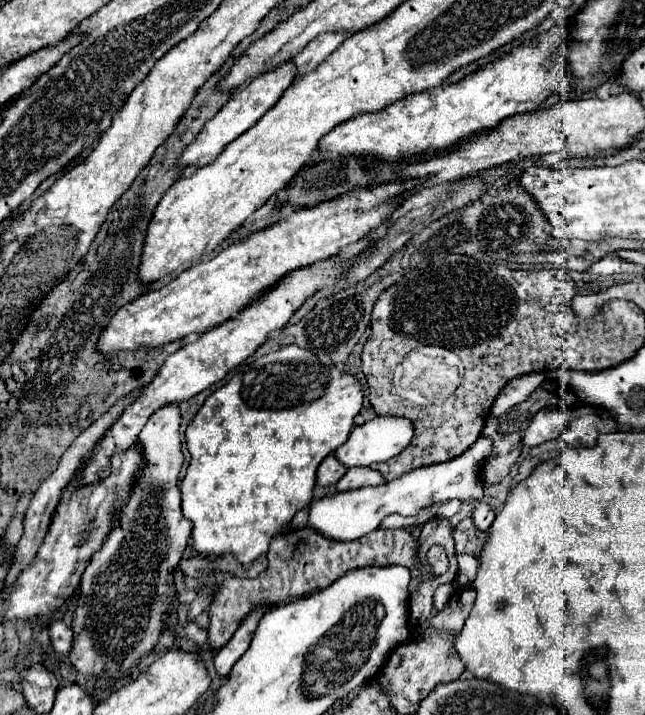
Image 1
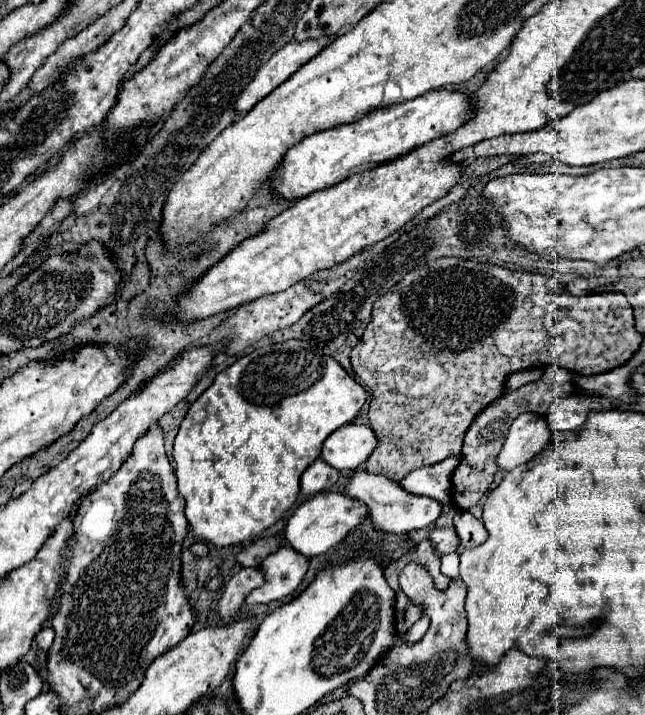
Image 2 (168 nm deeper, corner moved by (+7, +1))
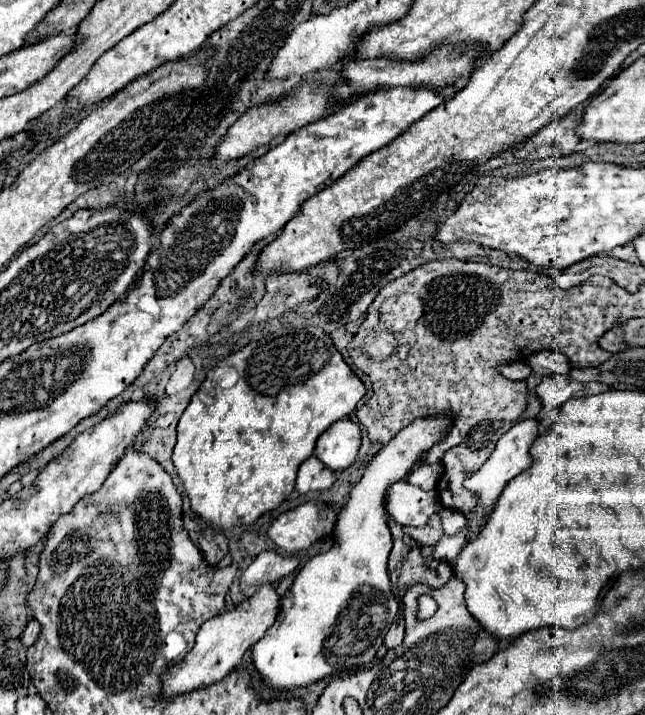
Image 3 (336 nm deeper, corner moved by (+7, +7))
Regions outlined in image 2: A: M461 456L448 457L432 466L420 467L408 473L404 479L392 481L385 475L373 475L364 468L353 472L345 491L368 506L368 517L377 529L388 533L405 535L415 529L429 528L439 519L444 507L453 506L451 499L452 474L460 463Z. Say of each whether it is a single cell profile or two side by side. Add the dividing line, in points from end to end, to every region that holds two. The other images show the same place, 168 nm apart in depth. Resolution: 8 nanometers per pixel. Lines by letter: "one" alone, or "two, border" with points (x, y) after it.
A: two, border (399, 481), (399, 484), (407, 491), (434, 498), (443, 507)

